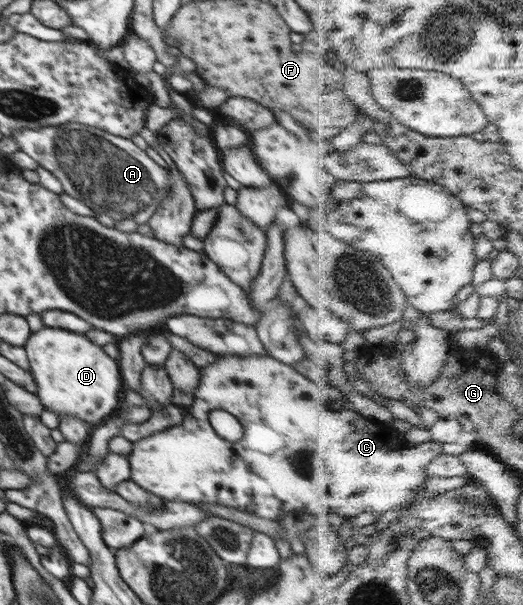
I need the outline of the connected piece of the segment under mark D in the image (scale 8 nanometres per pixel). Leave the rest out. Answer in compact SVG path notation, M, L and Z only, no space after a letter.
M52 327L32 332L23 347L30 362L29 372L37 385L35 394L45 409L94 425L115 414L123 380L117 360L104 353L102 347L84 335Z

